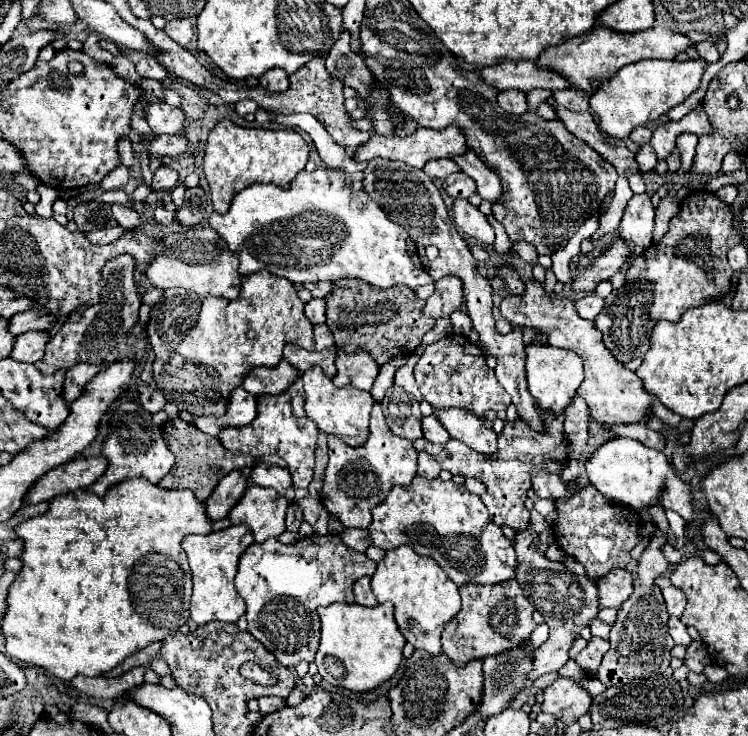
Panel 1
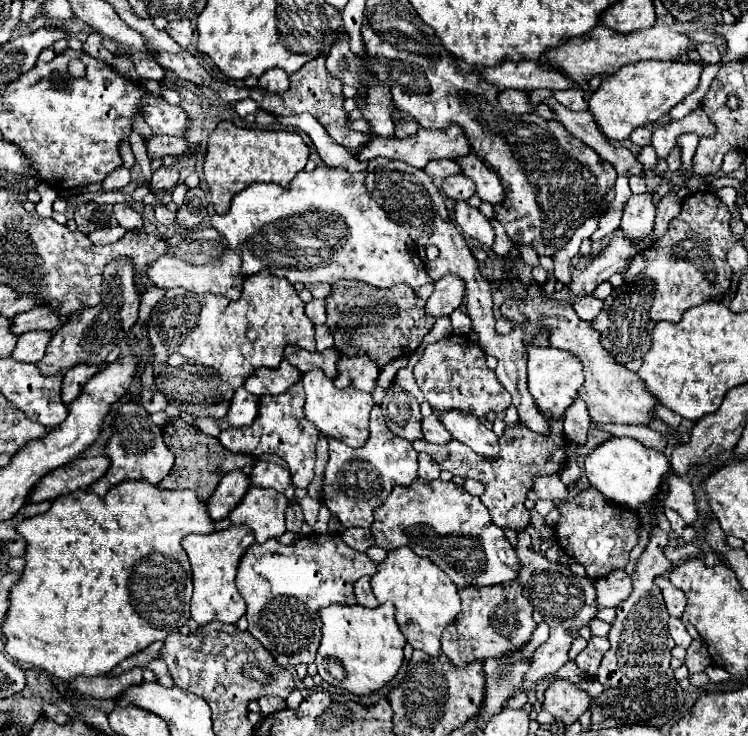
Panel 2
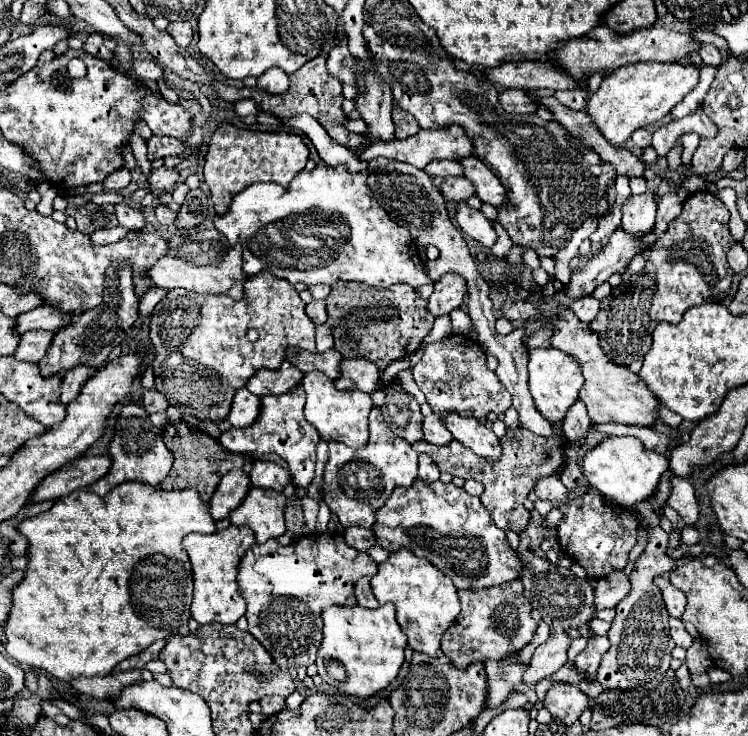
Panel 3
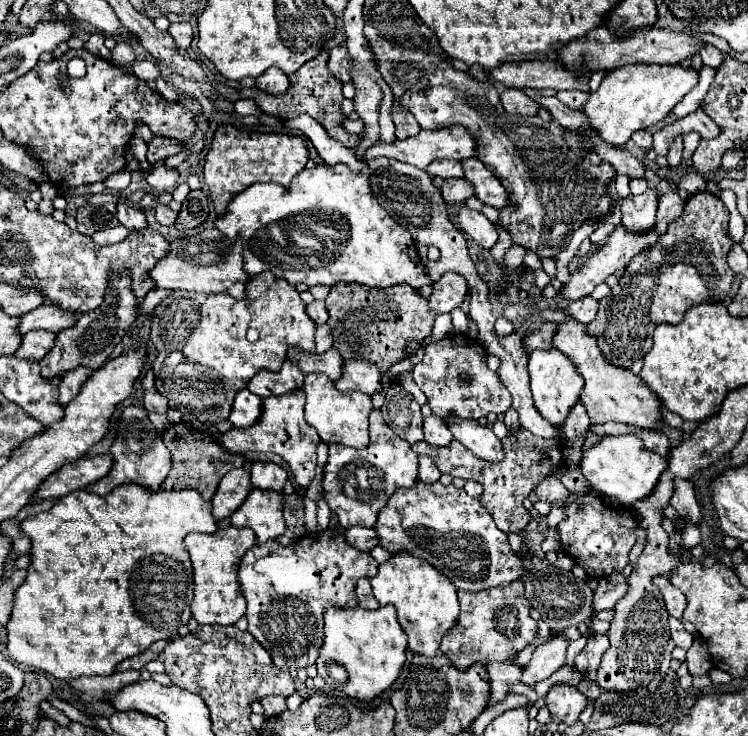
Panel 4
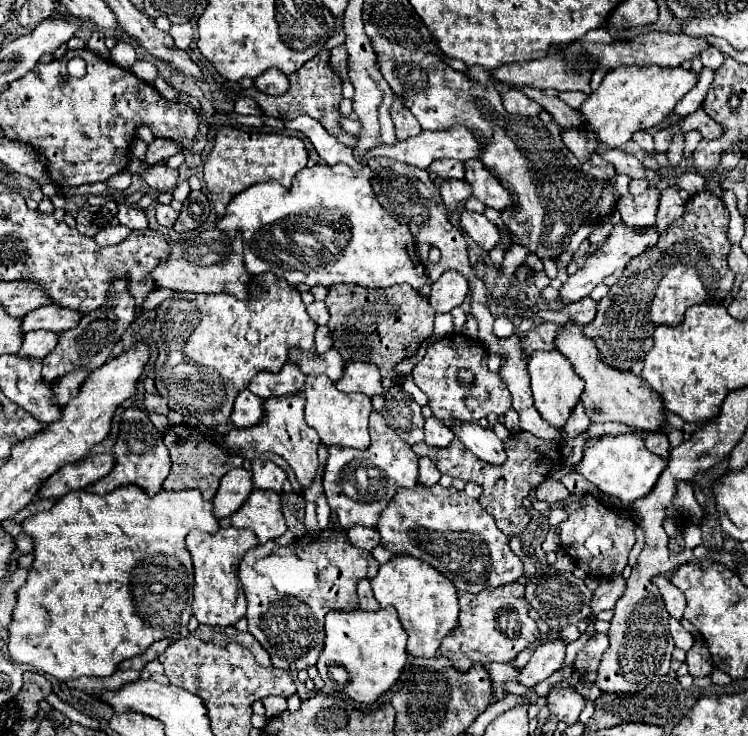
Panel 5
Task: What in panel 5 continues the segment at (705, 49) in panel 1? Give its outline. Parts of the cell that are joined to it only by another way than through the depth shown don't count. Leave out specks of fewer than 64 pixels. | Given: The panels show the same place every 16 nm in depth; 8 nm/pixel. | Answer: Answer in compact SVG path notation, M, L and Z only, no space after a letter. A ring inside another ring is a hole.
M714 46L706 48L706 50L700 54L700 58L702 58L704 68L710 68L710 70L714 70L714 72L716 72L716 70L722 66L722 62L724 62L722 52L720 52L718 48L714 48Z

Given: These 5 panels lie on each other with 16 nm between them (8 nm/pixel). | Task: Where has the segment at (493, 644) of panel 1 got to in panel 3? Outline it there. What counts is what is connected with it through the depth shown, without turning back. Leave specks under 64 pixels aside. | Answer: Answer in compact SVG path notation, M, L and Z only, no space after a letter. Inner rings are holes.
M520 580L496 588L484 588L480 592L460 590L458 598L462 604L462 612L456 624L444 634L440 648L456 668L464 670L474 662L506 660L532 642L536 622L530 616L532 604L524 598L524 586Z

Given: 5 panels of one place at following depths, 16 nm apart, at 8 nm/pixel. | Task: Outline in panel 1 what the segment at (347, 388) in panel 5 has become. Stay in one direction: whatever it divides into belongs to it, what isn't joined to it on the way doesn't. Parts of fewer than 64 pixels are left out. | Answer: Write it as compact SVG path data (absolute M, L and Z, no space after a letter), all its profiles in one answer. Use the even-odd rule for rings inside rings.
M338 352L338 376L332 380L338 388L354 386L358 390L370 392L374 386L374 380L378 376L378 364L368 356L368 352L356 352L356 356L344 356L344 352Z

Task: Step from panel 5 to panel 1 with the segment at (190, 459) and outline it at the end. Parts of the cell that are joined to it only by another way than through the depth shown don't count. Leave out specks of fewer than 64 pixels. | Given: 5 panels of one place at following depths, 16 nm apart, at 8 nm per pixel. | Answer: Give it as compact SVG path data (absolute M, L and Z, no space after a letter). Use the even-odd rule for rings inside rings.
M182 418L168 420L168 422L162 426L162 432L164 432L164 442L166 442L166 446L168 446L168 448L172 450L172 454L176 456L176 464L174 464L174 468L170 470L170 474L160 480L160 484L158 484L160 488L168 488L168 490L174 490L174 488L190 488L200 502L206 502L208 496L214 492L214 488L216 488L216 484L220 482L222 476L226 476L226 474L232 472L232 470L242 470L242 468L248 466L248 464L254 466L254 460L252 460L252 458L228 452L228 450L220 444L218 438L200 432L196 426L188 424L188 422L182 420Z

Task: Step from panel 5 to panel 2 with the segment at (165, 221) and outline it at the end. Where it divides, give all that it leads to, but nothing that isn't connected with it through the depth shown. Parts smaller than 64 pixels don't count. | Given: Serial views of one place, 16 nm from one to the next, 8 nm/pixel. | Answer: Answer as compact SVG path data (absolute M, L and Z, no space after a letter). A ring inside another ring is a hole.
M156 206L156 220L158 220L160 224L164 224L164 226L174 224L176 212L170 212L166 206Z

